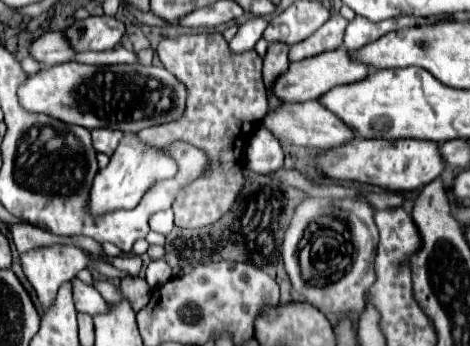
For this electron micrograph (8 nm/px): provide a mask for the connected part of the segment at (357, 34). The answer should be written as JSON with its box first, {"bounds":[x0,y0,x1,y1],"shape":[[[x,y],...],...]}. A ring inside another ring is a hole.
{"bounds":[344,17,396,51],"shape":[[[356,17],[346,27],[344,47],[348,51],[356,51],[356,49],[380,39],[382,35],[386,35],[386,33],[390,33],[394,29],[396,29],[396,19],[386,19],[386,21],[380,21],[380,23],[372,23],[372,21],[364,19],[364,17]]]}

